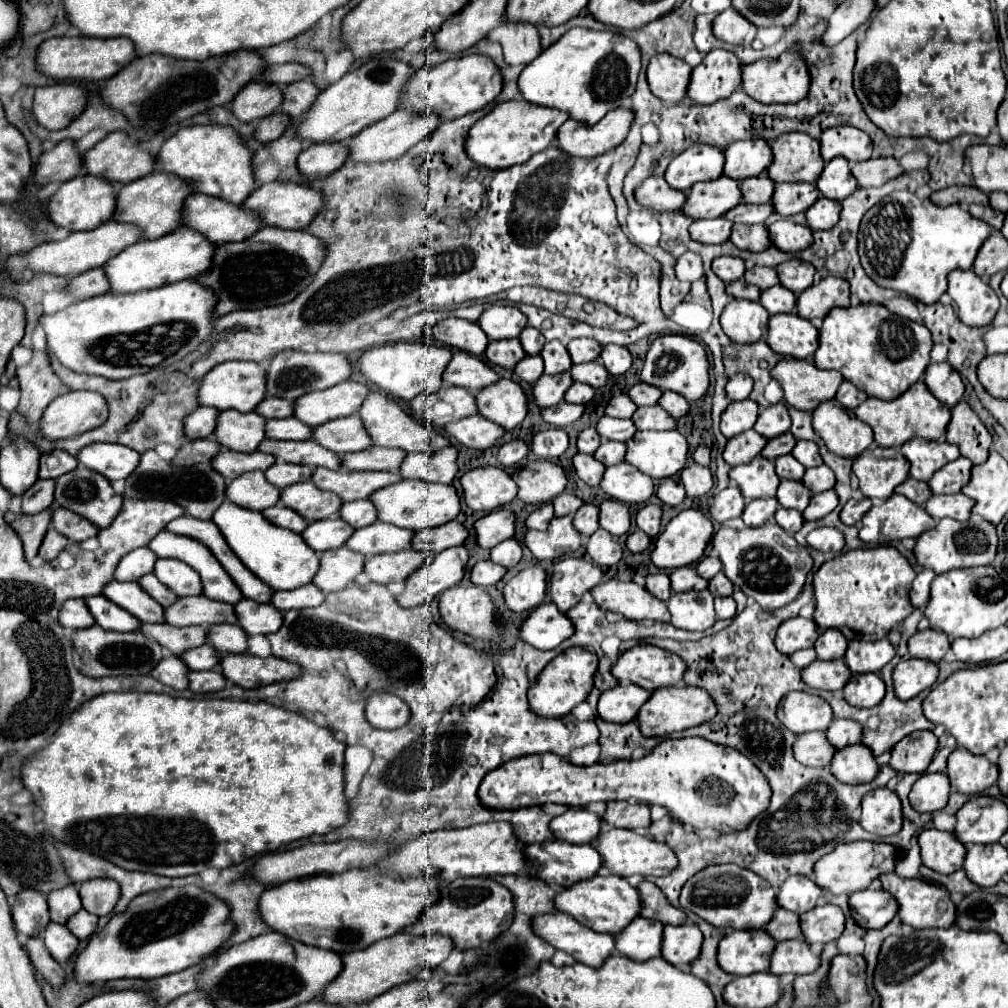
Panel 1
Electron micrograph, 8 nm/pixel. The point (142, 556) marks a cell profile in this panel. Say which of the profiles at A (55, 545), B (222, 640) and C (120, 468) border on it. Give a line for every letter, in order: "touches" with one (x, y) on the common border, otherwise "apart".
A: apart
B: apart
C: apart

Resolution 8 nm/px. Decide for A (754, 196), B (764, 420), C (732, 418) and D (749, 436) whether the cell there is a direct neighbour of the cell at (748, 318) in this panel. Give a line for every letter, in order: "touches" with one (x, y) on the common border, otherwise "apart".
A: apart
B: apart
C: apart
D: apart

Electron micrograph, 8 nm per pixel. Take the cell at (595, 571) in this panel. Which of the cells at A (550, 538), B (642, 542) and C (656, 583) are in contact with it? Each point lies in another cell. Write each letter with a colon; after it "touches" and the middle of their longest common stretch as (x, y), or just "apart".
A: touches (565, 557)
B: apart
C: apart

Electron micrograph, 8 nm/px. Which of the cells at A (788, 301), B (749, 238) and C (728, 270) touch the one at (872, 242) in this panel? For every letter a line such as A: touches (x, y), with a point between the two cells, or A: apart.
A: apart
B: apart
C: apart

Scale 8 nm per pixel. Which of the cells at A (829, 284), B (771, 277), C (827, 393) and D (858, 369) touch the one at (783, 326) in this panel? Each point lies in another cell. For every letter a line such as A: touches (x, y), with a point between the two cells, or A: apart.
A: touches (806, 319)
B: apart
C: touches (797, 358)
D: touches (818, 342)

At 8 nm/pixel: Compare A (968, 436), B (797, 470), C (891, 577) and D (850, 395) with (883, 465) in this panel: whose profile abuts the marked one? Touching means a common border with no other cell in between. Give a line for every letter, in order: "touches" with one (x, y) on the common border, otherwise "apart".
A: apart
B: apart
C: apart
D: apart

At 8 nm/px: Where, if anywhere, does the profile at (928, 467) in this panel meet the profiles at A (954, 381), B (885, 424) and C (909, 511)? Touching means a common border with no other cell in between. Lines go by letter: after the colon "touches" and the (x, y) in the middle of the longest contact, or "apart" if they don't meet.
A: apart
B: touches (922, 438)
C: apart

